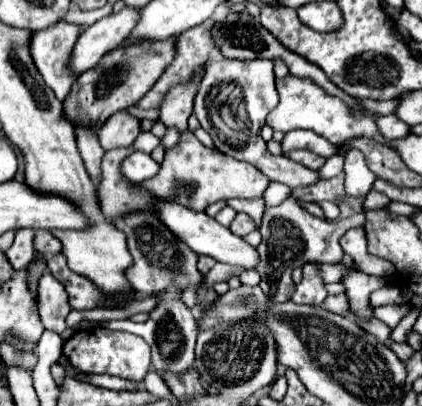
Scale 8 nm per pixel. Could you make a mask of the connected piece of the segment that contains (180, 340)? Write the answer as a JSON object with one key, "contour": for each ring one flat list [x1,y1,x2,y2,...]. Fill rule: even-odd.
{"contour":[[165,292,161,294,163,304,151,312,149,320,143,324,127,324,127,320,103,320,99,322,101,328,111,328,111,330,127,330,135,336,141,336,153,350,153,368,155,372,171,372,171,374,185,374,187,370,193,368,195,360,195,340,199,334,197,318,193,312,179,302,181,292]]}

